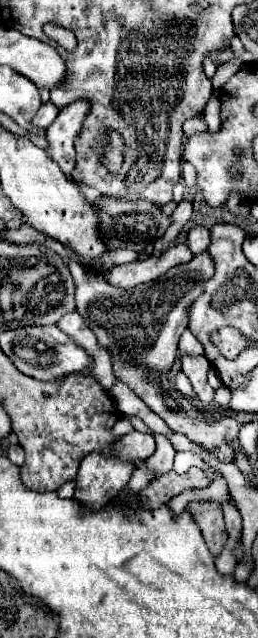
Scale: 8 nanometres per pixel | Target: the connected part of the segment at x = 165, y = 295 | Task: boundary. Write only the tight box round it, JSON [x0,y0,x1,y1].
[40,238,215,375]

